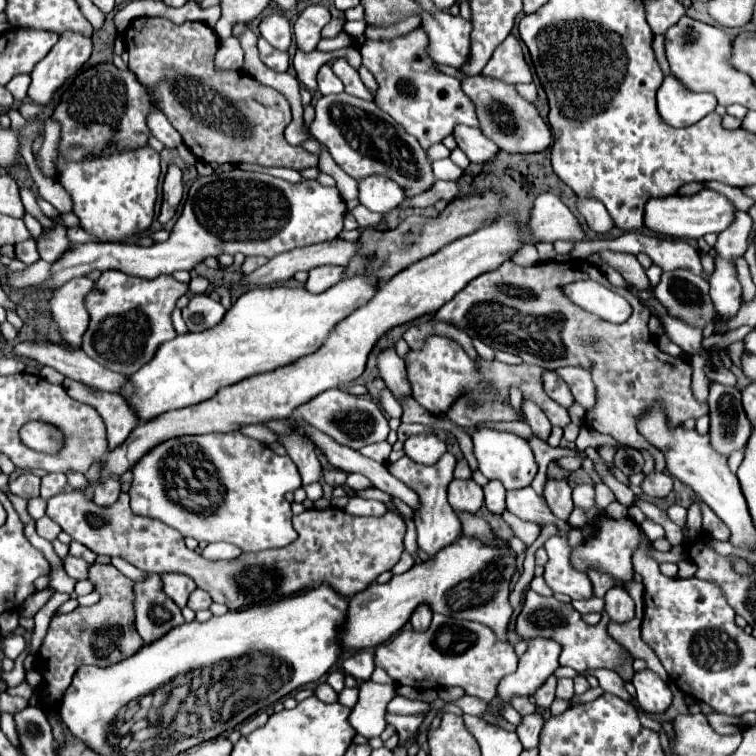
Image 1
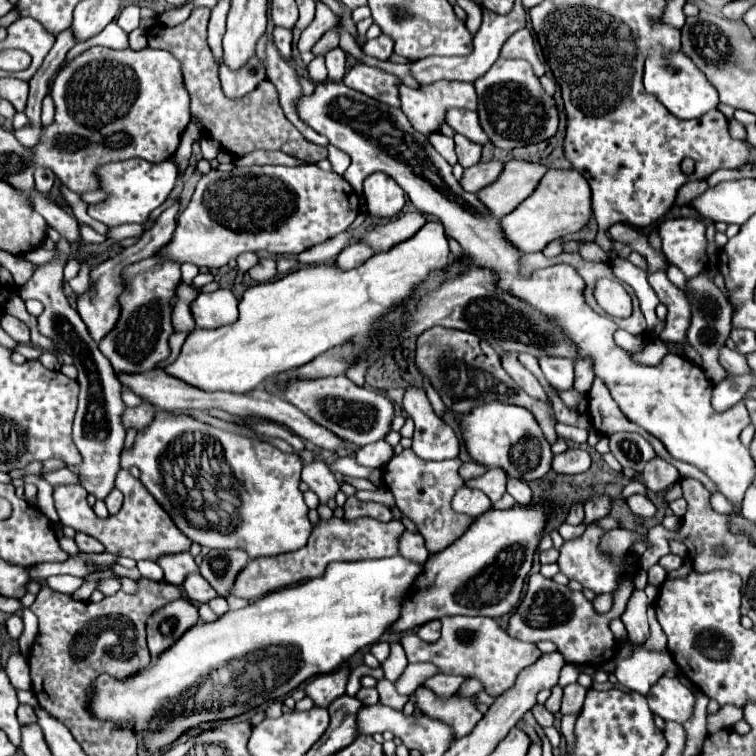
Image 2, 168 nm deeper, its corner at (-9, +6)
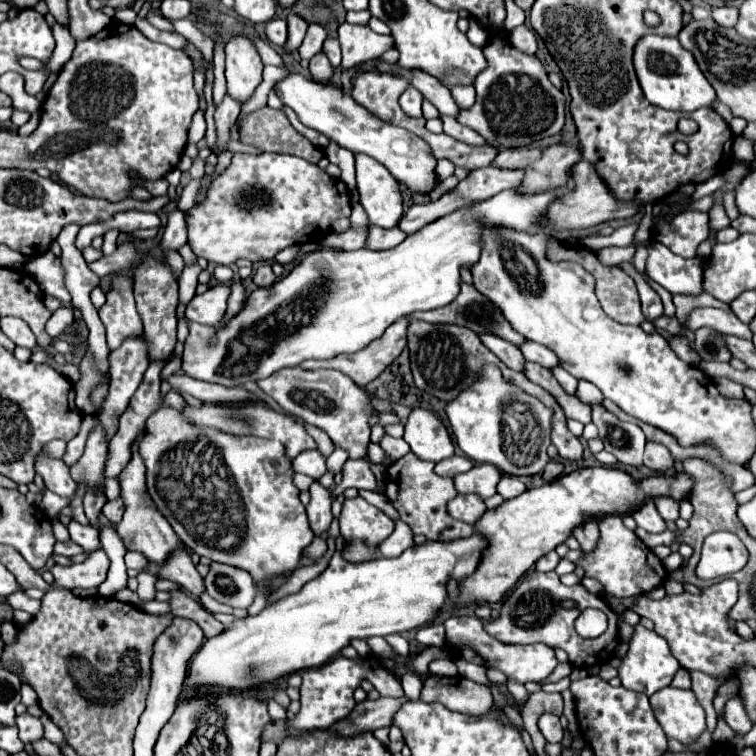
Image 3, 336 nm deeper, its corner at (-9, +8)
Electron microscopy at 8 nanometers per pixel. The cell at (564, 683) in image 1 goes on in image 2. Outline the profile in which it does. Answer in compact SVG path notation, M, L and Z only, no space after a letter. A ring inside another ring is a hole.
M578 682L566 686L560 712L562 714L578 714L582 704L584 704L584 696L586 696L586 688L582 688Z

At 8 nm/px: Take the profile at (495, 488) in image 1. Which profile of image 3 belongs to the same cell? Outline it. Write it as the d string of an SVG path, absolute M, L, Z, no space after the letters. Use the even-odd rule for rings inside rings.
M476 464L472 470L454 476L454 486L460 494L478 494L490 498L496 494L496 486L502 478L502 472L492 464Z

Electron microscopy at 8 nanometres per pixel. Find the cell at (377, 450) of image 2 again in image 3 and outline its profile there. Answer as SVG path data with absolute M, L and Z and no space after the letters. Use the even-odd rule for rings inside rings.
M368 456L364 458L348 458L342 466L342 482L332 491L333 500L342 494L350 486L360 490L376 490L376 478L372 474L372 460Z

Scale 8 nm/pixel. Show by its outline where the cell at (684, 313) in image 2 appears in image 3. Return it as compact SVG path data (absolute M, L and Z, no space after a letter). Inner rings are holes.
M694 308L684 322L686 330L698 330L700 326L710 326L722 334L732 334L738 338L752 340L752 330L742 324L732 310L720 310L720 308Z

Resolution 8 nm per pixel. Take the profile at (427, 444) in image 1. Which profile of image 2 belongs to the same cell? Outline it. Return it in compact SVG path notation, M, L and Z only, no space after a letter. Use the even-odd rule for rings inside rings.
M406 388L404 412L414 420L412 450L422 460L450 460L458 456L456 432L434 414L424 390Z

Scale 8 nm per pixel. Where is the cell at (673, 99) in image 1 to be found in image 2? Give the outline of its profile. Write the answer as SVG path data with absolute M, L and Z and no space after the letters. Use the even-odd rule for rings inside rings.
M652 44L648 58L646 58L646 68L644 68L644 88L648 94L656 96L676 118L698 118L706 114L708 110L714 110L718 106L718 92L712 88L712 84L702 76L698 66L682 52L664 52L660 44Z

